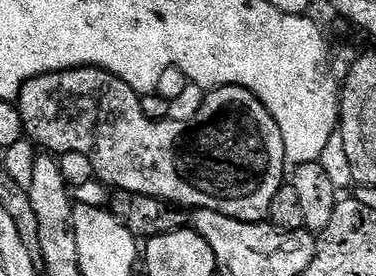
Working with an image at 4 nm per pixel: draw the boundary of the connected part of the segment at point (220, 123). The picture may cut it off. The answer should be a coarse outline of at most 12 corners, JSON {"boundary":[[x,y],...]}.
{"boundary":[[100,66],[29,80],[23,133],[108,188],[268,221],[279,126],[244,86],[147,117]]}

